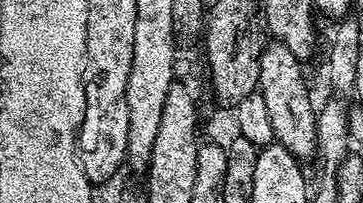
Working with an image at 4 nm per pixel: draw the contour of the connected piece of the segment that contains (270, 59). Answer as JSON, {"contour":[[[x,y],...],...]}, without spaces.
{"contour":[[[267,41],[260,56],[260,76],[258,90],[264,98],[268,116],[271,118],[273,141],[280,143],[292,156],[299,160],[313,159],[318,153],[318,110],[316,102],[310,99],[310,90],[306,87],[306,74],[302,71],[303,59],[292,56],[284,44]]]}

